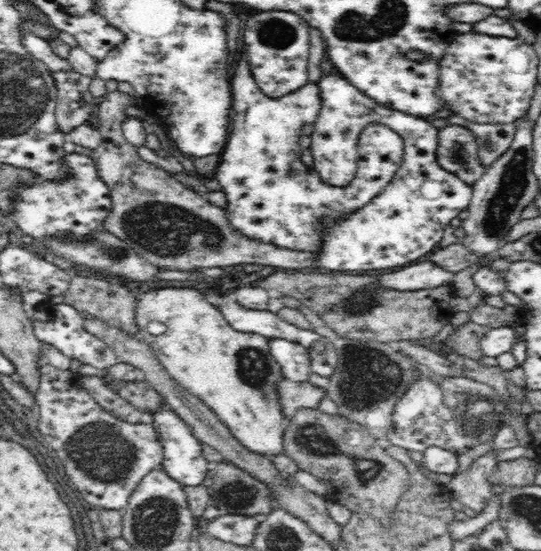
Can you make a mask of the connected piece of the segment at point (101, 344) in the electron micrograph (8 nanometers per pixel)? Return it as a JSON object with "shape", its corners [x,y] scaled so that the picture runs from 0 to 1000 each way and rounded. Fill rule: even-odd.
{"shape":[[[109,548],[102,554],[85,550],[81,555],[68,555],[68,566],[57,577],[63,606],[83,624],[94,624],[131,653],[140,652],[152,662],[168,662],[179,670],[198,672],[218,659],[213,639],[192,619],[177,613],[157,599],[157,579],[128,552]]]}

